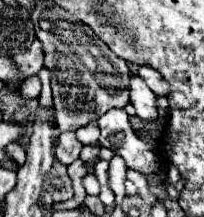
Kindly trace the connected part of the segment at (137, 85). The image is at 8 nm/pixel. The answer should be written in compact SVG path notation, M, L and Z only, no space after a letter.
M133 74L129 88L131 88L131 104L135 106L137 116L143 122L153 122L157 118L157 98L155 98L155 94L149 92L147 84L137 74Z

